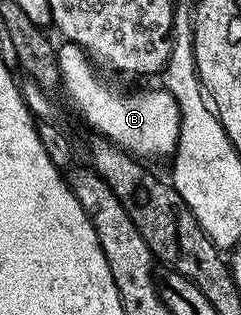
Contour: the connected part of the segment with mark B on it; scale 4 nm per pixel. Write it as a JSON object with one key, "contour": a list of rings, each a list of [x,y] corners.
{"contour":[[[67,40],[59,43],[56,59],[60,69],[60,86],[66,97],[72,101],[80,118],[101,138],[120,147],[137,160],[148,158],[171,159],[176,152],[180,131],[180,109],[163,88],[142,90],[134,94],[122,94],[108,82],[103,82],[92,67],[93,61],[78,44]]]}

